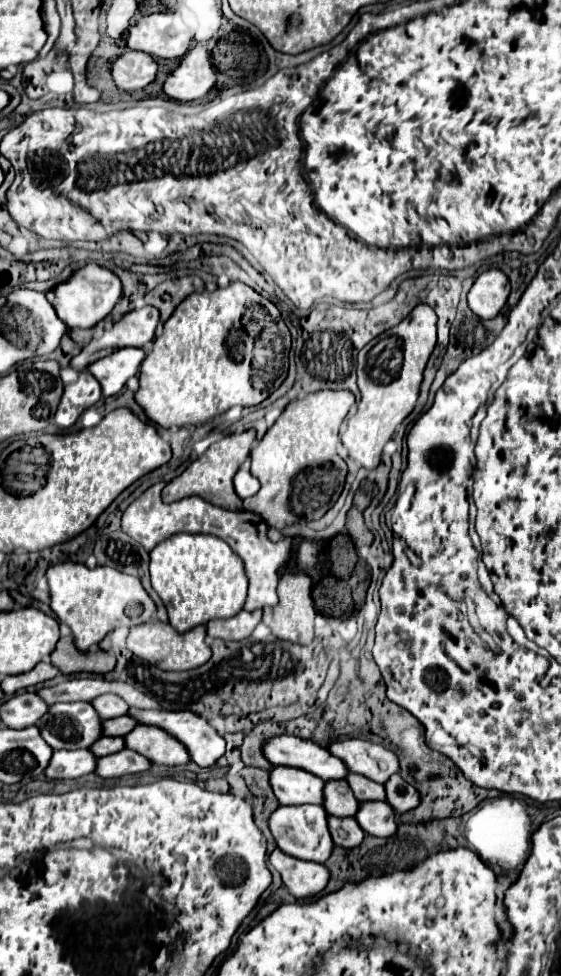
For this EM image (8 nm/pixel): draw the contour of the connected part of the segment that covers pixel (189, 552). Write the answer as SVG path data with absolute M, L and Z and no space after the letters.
M176 534L160 542L150 552L150 576L152 588L162 598L170 624L178 632L188 632L214 618L232 618L244 608L248 578L242 560L216 536Z

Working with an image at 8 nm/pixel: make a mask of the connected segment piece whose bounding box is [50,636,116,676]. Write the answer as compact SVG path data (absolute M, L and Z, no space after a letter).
M62 636L52 652L52 664L62 674L76 674L76 672L96 672L106 674L116 666L116 658L110 652L80 652L70 636Z

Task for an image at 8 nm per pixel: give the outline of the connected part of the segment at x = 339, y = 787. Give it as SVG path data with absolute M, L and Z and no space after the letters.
M328 782L326 784L326 810L338 818L352 818L356 816L360 802L356 800L354 792L350 790L348 782Z

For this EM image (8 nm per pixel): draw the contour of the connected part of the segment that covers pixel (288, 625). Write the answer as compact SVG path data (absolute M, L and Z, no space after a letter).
M304 572L300 574L284 574L278 584L278 598L280 602L276 606L268 606L264 610L262 622L272 630L274 636L282 640L290 640L294 644L310 644L314 638L314 618L316 618L316 608L312 600L312 578Z

